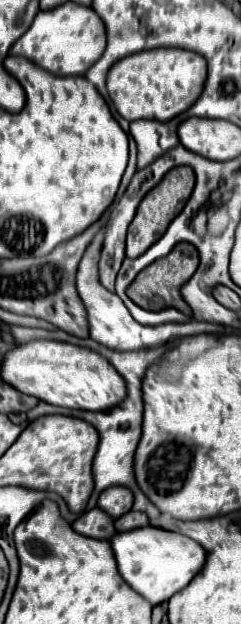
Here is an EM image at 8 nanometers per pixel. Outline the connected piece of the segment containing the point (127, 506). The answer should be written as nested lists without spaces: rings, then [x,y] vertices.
[[[122,485],[108,487],[108,491],[104,491],[98,499],[98,507],[108,511],[114,519],[128,513],[132,509],[132,505],[134,505],[134,495],[128,487],[122,487]]]

